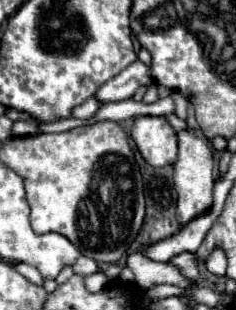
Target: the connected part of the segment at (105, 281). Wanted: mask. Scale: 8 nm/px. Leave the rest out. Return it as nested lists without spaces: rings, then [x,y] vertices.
[[[95,273],[95,275],[91,275],[91,277],[87,277],[85,279],[85,285],[87,285],[87,289],[89,291],[101,291],[105,285],[109,285],[113,279],[111,277],[107,277],[105,273]]]

